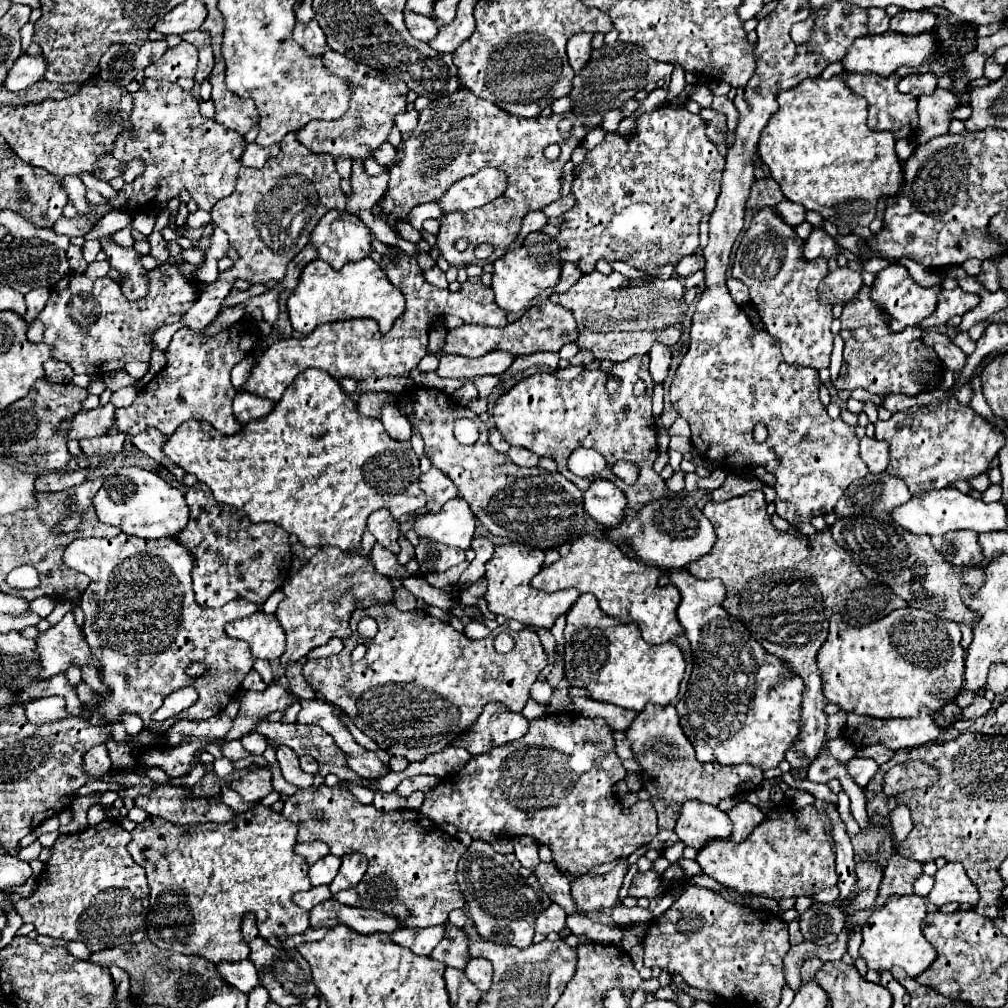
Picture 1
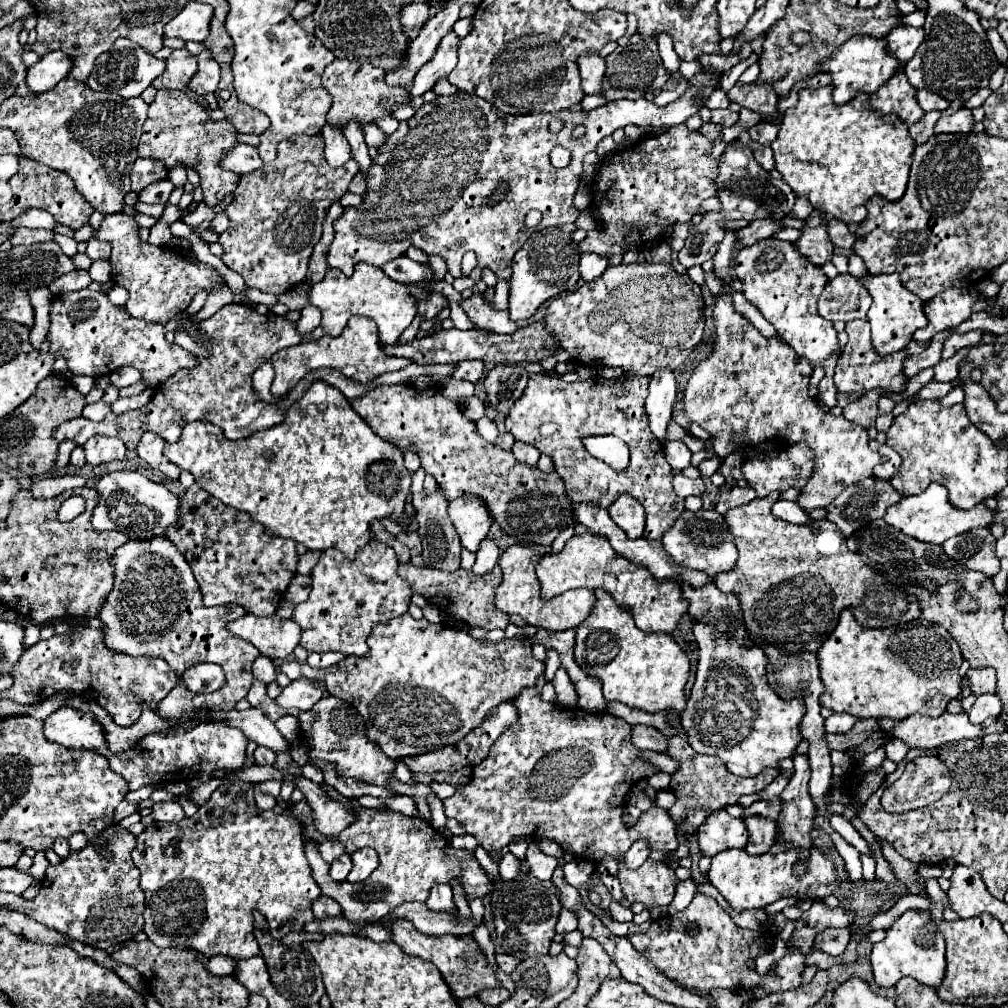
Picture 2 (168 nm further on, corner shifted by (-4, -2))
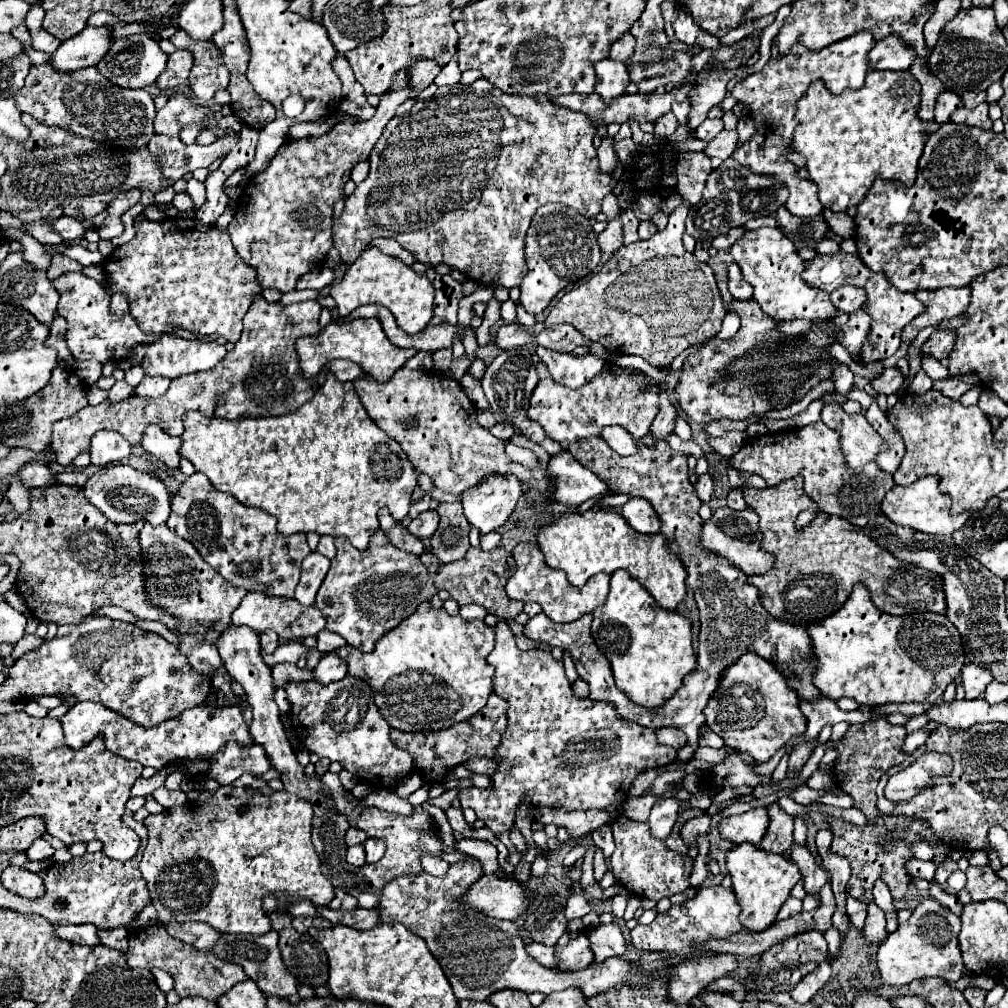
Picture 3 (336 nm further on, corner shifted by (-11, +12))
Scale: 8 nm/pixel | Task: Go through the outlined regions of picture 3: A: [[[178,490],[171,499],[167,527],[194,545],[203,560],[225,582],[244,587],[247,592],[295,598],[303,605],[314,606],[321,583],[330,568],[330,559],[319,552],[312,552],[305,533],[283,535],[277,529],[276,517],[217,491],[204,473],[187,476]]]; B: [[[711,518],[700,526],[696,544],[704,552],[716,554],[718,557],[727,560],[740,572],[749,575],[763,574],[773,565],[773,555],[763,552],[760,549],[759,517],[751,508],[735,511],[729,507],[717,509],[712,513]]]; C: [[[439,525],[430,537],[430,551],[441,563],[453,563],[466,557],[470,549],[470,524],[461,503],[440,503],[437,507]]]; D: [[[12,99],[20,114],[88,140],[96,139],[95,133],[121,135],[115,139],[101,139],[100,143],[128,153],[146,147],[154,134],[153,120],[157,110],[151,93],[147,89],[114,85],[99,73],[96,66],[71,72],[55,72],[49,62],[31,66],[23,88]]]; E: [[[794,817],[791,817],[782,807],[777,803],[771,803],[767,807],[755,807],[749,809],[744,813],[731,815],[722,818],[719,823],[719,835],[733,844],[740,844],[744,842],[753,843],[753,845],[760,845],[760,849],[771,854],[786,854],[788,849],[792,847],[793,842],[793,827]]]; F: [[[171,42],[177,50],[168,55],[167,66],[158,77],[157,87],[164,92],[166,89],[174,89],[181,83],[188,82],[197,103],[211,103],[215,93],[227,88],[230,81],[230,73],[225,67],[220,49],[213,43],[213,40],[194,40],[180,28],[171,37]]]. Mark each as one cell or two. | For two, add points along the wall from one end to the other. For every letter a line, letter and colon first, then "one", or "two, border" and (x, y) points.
A: two, border (312, 552), (300, 564), (298, 582), (293, 591), (294, 597)
B: one
C: one
D: one
E: two, border (766, 808), (768, 820), (759, 844)
F: two, border (177, 49), (187, 48), (191, 51), (193, 61), (187, 77), (188, 81)

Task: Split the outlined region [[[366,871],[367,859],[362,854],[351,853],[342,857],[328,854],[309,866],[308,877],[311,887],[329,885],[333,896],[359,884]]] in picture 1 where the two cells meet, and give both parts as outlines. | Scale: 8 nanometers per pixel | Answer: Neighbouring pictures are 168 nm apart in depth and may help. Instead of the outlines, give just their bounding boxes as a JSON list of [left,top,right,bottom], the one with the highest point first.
[[329,853,367,895],[308,854,341,887]]

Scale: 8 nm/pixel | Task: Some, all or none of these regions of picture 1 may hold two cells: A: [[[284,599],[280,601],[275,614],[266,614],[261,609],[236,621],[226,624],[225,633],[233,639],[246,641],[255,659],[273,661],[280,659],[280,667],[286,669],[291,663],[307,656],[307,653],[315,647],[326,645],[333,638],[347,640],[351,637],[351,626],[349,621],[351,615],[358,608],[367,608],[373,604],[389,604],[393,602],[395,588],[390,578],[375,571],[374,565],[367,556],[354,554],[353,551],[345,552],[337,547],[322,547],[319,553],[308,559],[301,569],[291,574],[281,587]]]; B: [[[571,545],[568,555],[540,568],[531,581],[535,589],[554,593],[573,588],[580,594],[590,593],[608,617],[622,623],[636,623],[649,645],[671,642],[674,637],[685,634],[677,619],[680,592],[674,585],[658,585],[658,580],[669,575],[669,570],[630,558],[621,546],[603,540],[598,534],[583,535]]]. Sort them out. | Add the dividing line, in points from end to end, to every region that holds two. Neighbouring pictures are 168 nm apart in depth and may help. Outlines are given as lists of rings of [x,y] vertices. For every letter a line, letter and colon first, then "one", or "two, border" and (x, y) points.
A: two, border (275, 614), (274, 616), (283, 631), (285, 641), (285, 648), (279, 657)
B: one

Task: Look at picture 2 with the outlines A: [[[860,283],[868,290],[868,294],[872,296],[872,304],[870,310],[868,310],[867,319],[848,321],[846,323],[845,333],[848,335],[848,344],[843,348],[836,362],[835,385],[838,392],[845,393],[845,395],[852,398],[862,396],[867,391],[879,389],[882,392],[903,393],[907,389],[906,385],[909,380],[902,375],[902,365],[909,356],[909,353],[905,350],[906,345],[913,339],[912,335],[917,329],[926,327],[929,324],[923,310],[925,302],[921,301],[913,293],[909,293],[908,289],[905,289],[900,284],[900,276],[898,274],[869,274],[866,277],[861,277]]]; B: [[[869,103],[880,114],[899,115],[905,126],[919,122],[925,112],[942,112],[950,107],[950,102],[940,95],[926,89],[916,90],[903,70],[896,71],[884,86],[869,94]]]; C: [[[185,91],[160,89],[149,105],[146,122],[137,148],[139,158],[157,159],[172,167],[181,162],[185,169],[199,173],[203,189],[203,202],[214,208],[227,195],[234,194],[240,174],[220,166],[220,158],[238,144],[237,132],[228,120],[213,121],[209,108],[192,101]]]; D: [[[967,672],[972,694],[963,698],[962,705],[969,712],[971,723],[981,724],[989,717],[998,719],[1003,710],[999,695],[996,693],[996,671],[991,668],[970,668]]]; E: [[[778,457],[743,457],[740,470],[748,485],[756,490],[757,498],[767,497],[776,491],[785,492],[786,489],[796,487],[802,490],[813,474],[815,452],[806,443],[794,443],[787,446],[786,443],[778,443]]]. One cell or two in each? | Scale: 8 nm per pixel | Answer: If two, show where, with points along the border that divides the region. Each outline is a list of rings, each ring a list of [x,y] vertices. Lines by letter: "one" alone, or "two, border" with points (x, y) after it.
A: two, border (867, 319), (870, 341), (877, 354), (883, 356), (900, 349), (904, 350)
B: two, border (917, 90), (915, 98), (924, 112)
C: one
D: two, border (995, 693), (980, 694), (971, 702), (970, 707), (967, 709)
E: one

